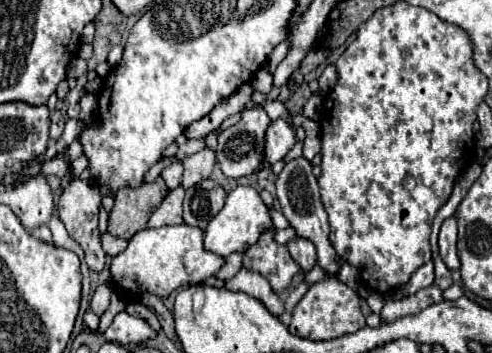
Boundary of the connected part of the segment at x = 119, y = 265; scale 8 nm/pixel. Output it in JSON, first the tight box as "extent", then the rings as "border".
{"extent":[109,223,225,303],"border":[[[185,223],[159,229],[141,229],[131,239],[123,253],[115,255],[109,265],[111,287],[117,295],[133,303],[143,293],[153,293],[157,297],[169,297],[173,291],[205,281],[223,267],[225,259],[203,249],[203,231],[199,227],[189,227]]]}

